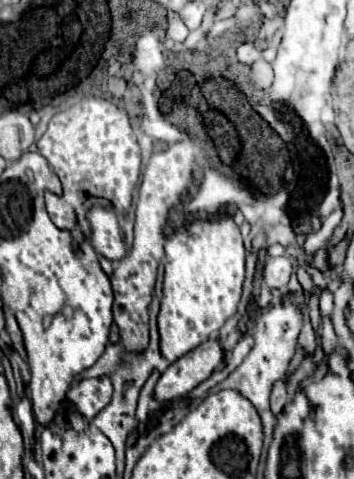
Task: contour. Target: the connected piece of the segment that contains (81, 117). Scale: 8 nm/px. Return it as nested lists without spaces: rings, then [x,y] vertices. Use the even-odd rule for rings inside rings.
[[[84,99],[52,117],[46,133],[38,141],[38,151],[48,159],[64,187],[64,195],[60,197],[46,193],[46,209],[56,227],[72,231],[76,243],[84,235],[90,235],[86,221],[88,205],[80,203],[80,193],[104,199],[98,203],[106,203],[106,207],[118,213],[130,209],[132,191],[140,175],[140,145],[124,109],[106,99]]]

